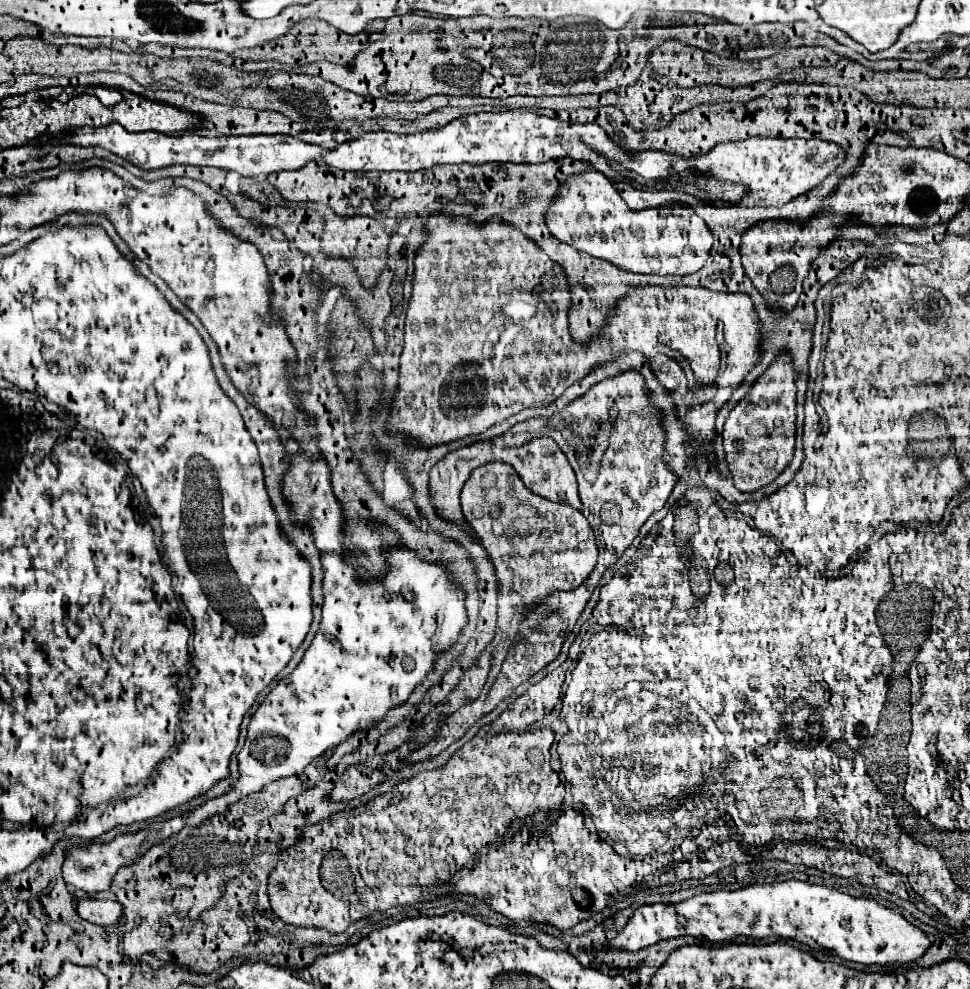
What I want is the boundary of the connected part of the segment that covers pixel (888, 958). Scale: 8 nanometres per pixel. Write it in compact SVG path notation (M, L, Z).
M787 880L777 884L755 884L737 891L705 892L677 904L639 906L611 940L611 948L637 950L685 934L707 938L709 942L729 942L737 936L767 938L779 934L803 942L813 950L817 944L843 960L859 964L909 962L919 958L931 944L927 936L901 914L873 900L853 898L819 884Z

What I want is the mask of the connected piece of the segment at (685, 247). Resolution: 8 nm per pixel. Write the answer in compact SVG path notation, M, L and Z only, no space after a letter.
M587 170L585 174L579 174L579 176L589 176L589 178L593 178L593 180L581 180L581 186L579 186L579 182L577 180L567 180L565 184L563 184L563 194L559 192L559 198L555 200L555 204L549 208L549 212L547 212L547 226L549 226L549 230L551 230L551 234L555 236L555 238L559 238L561 242L569 242L569 244L573 244L573 246L577 246L577 250L583 250L583 252L587 252L587 254L591 254L591 256L601 256L601 258L605 258L605 260L609 260L609 262L615 262L617 266L621 266L621 268L625 268L625 270L639 270L639 272L649 272L649 274L691 274L691 272L697 272L699 270L699 266L703 266L705 264L705 260L709 258L709 250L711 250L711 236L705 236L705 226L701 226L701 218L693 212L693 208L687 208L687 206L675 206L675 208L647 208L639 211L631 210L625 201L619 196L618 191L613 186L613 183L609 178L603 178L603 174L599 174L597 170Z

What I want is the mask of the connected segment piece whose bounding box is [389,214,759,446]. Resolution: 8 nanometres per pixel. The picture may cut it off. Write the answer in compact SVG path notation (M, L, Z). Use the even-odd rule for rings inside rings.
M429 214L425 222L425 236L427 240L415 252L413 294L409 298L409 310L405 320L405 348L399 366L401 376L393 402L393 418L389 424L389 430L403 432L419 444L433 446L459 440L469 434L479 434L489 426L505 420L519 408L549 404L559 394L563 394L563 390L571 382L581 380L599 362L617 360L619 352L623 350L641 350L651 368L655 368L660 384L666 389L681 386L680 391L673 396L673 406L681 421L683 416L679 414L679 410L685 412L694 407L695 403L699 403L701 406L697 408L711 408L711 422L715 422L715 411L727 403L731 390L743 382L743 378L759 358L757 314L747 294L713 292L693 286L629 286L627 296L617 300L611 318L607 318L603 334L599 334L599 338L591 338L587 346L579 346L579 342L573 342L567 326L571 310L571 290L569 286L561 288L561 284L543 282L543 276L550 271L553 261L539 246L535 246L535 242L531 242L531 238L523 236L521 230L515 230L515 226L507 226L501 218L491 218L491 222L475 226L475 222L467 222L467 218ZM716 321L716 340L723 342L719 364L719 370L723 374L715 370L717 374L711 374L715 376L711 378L711 382L719 382L719 386L685 390L682 388L686 381L684 362L672 360L663 354L652 354L655 353L653 350L656 345L667 344L659 338L659 334L671 334L671 324L699 324L703 326L703 335L710 335L710 330L715 331L715 324L714 329L711 329L713 326L710 323L717 323ZM537 338L543 344L541 350L531 352L527 357L527 347L531 347L531 343L537 343Z

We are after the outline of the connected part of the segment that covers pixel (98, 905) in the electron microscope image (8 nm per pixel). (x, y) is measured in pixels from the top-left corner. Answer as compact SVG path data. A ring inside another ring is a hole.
M81 900L77 904L77 914L99 926L115 926L115 922L123 918L123 906L111 900Z

